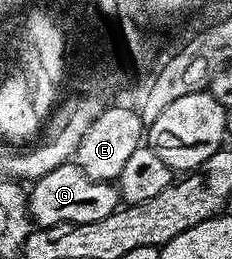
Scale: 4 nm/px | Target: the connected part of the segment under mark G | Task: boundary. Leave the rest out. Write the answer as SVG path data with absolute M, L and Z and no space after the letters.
M74 163L54 167L54 171L31 182L28 193L31 220L40 227L94 223L94 219L106 219L106 215L110 215L120 204L120 190L113 182L90 179Z

